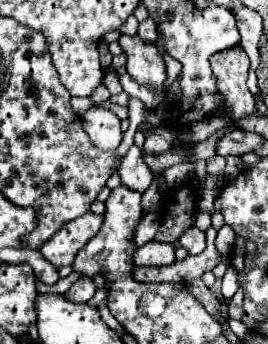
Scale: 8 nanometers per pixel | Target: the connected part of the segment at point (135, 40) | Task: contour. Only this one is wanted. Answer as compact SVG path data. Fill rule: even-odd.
M125 34L119 38L119 44L127 54L125 68L133 80L151 90L163 88L167 76L163 56L157 50L157 46L151 42L143 42L139 36L125 36Z

